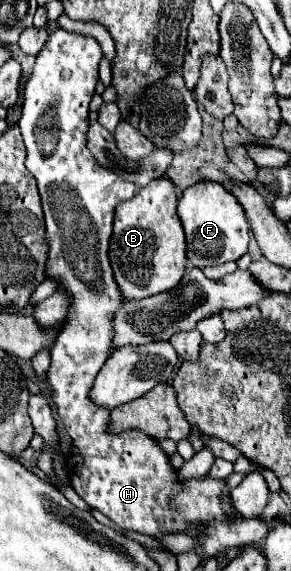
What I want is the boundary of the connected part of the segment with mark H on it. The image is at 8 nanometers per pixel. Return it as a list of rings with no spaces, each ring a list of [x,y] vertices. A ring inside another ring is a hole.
[[[57,28],[41,52],[37,54],[35,68],[25,82],[23,90],[23,112],[19,118],[19,130],[27,146],[27,170],[37,178],[39,194],[43,200],[45,224],[47,224],[47,240],[49,240],[49,260],[47,260],[47,276],[55,276],[61,282],[61,288],[73,294],[73,302],[69,314],[63,322],[63,328],[51,350],[51,368],[49,368],[49,384],[53,388],[51,400],[57,406],[57,414],[65,424],[65,430],[73,438],[73,454],[69,456],[71,470],[71,486],[75,492],[95,510],[113,520],[121,530],[135,530],[147,536],[161,536],[171,532],[185,532],[189,524],[199,524],[209,518],[225,520],[221,510],[221,490],[225,486],[223,480],[211,480],[209,476],[191,482],[177,482],[177,474],[169,464],[167,454],[157,446],[157,442],[143,432],[129,430],[121,434],[109,434],[109,414],[111,410],[95,406],[89,400],[89,390],[99,368],[105,364],[111,338],[113,338],[113,312],[123,302],[123,296],[113,280],[111,264],[107,258],[109,238],[113,232],[113,216],[115,206],[135,196],[135,186],[121,180],[115,172],[101,168],[93,154],[87,150],[87,130],[89,130],[89,102],[95,94],[95,84],[99,82],[99,60],[103,58],[101,46],[95,38],[69,32],[65,28]]]

